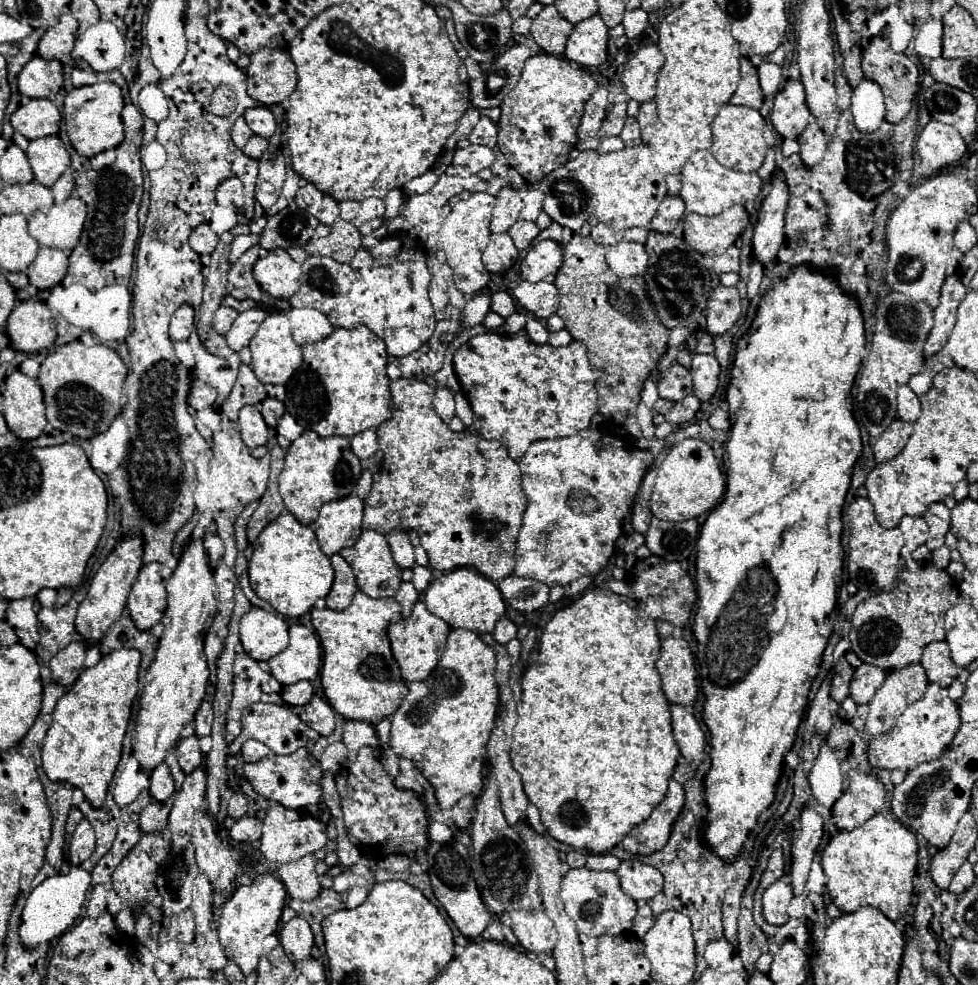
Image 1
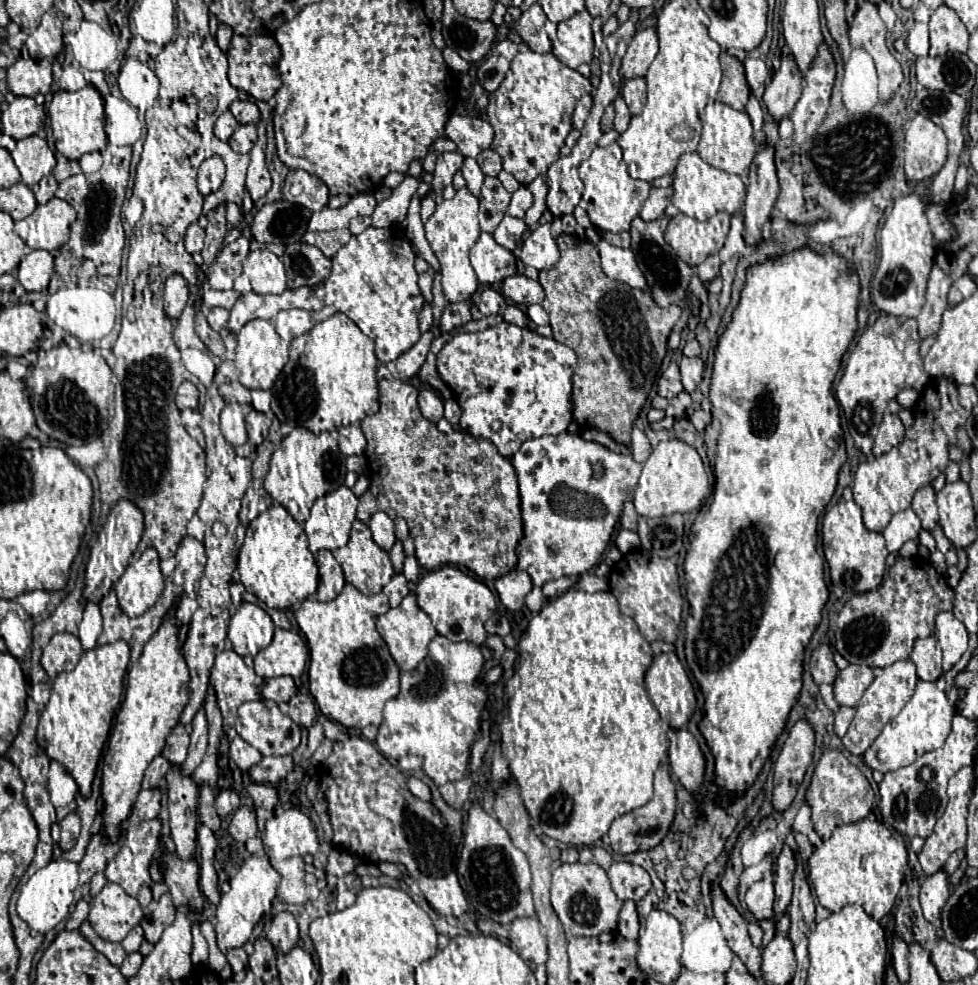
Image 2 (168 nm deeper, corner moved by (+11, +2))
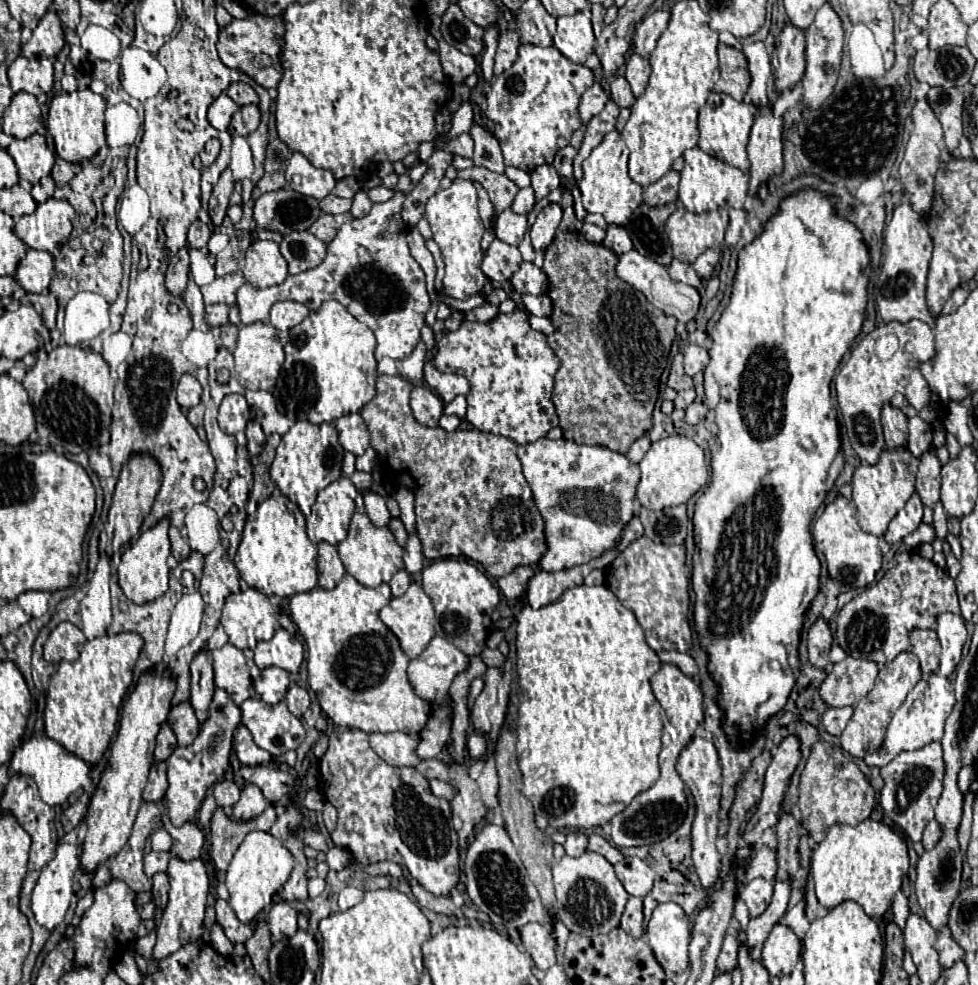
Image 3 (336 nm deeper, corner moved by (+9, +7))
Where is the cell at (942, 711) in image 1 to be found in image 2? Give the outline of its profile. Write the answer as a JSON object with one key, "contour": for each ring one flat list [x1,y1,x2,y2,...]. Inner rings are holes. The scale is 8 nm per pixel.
{"contour":[[918,681,912,699,904,705,904,709,882,729,876,741,866,749,864,761,870,769,878,769,882,773,912,765,920,755,940,749,950,735,952,723,952,703,948,701,946,693,930,681]]}

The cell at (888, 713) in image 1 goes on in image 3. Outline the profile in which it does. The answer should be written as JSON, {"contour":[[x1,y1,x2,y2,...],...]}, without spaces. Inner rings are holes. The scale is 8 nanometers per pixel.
{"contour":[[902,652,892,662,882,664,874,688,856,704,854,716,850,718,848,726,844,728,844,732,840,736,842,750,846,750,854,758,864,758,866,754,876,752,884,742,886,726,888,726,892,714,902,706,908,692,918,684,920,676,922,676,920,674,920,660,912,652]]}

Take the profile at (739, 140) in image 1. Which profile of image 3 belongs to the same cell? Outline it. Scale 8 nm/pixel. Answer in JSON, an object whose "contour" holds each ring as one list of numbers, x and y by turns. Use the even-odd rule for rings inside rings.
{"contour":[[712,92,708,96,708,100,706,100,706,104,700,108,700,116,698,116,700,140,698,140,698,146,706,154,716,156,718,160,724,160,724,162,740,168,742,172,748,172,750,162,748,162,746,146,748,146,748,132,752,128,752,116,754,114,756,114,756,106,754,104,738,102,728,94]]}

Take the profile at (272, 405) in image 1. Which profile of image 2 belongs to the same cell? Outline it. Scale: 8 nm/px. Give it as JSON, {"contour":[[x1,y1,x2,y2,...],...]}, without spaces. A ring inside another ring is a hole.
{"contour":[[252,409,252,411,246,415,248,439,250,439,254,445,260,445,260,443,264,441,264,435,266,435,266,431,268,431,270,425,272,425,272,421,270,421,264,413]]}

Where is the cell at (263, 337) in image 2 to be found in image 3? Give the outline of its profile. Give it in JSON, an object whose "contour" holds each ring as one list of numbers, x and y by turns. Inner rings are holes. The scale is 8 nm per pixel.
{"contour":[[248,324,240,328,238,344,234,350,234,362,238,372,238,382,246,390,270,390,274,388,274,382,280,374,280,368,284,364,284,340,282,334,270,326,270,324]]}

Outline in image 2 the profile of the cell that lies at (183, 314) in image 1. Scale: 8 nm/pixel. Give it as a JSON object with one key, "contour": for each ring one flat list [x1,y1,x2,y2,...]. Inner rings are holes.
{"contour":[[168,277,166,279,166,285,164,285,164,311,166,311,166,317,176,321,184,307,186,307,186,301,188,301,188,283,184,281,184,277]]}

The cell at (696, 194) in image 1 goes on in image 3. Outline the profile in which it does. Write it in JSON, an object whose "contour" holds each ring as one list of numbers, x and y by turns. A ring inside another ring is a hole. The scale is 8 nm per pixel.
{"contour":[[698,146,696,148,690,148,684,152,684,170,680,172,682,174,682,180,680,180,680,190,678,190,678,200,684,204,684,208,688,212,708,212,708,210,718,210,718,208,744,208,744,202,746,202,746,196,748,196,748,176,702,152]]}

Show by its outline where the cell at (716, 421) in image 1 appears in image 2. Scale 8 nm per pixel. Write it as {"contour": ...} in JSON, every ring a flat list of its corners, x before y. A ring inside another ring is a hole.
{"contour":[[696,410,690,420,697,431,705,431,706,425,710,424,710,411]]}

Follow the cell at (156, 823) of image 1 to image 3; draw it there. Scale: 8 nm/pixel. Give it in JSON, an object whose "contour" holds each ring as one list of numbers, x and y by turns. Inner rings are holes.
{"contour":[[154,762,150,768,150,776,148,776,148,784,144,788,142,798,144,800,152,800,152,802,160,802,160,798,166,794,168,788,168,780,166,780,166,762]]}

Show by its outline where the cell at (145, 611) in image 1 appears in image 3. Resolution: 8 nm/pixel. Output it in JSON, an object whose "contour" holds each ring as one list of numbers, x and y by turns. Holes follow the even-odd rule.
{"contour":[[168,518,158,520,158,524,154,524,146,532,142,532,140,538,122,552,122,562,118,566,118,582,120,582,120,588,126,594,126,598,132,600,134,604,150,602,168,590,168,574,170,574,170,568,166,564,166,558,170,556,168,528,170,528]]}

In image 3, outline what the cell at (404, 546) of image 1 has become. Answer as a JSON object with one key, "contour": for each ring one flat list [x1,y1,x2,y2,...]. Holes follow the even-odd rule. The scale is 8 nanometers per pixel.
{"contour":[[362,490,364,496,364,506,366,506,366,514,368,518,376,524,376,526,386,526,390,520,390,512,386,508,386,502,380,494,374,494,372,490]]}

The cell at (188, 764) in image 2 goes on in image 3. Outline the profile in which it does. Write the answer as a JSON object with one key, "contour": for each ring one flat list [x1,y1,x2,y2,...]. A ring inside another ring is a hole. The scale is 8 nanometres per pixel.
{"contour":[[202,648,196,658,190,664,190,704,196,710,196,716,200,722,204,722,204,716,208,716,208,704,212,702,212,688,214,688,214,672,212,672,212,660,208,656,208,648]]}

